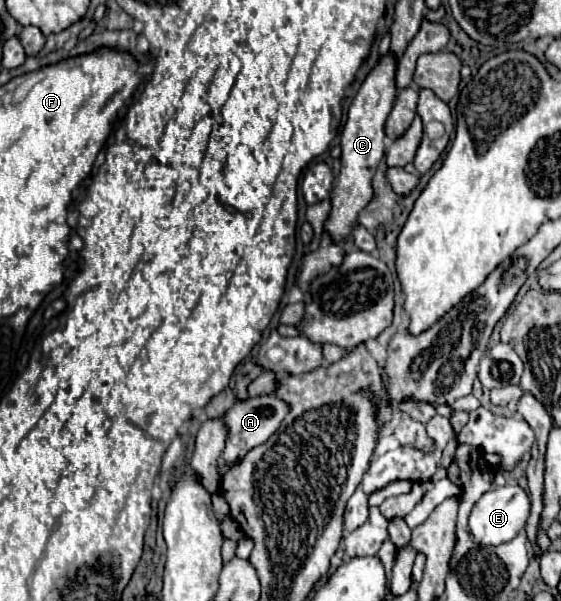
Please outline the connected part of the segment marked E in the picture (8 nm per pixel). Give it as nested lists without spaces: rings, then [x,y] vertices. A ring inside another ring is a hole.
[[[504,485],[498,489],[490,489],[486,491],[480,501],[474,505],[470,519],[468,519],[468,529],[472,539],[482,545],[502,545],[510,539],[514,539],[518,535],[518,531],[524,529],[526,521],[530,515],[530,499],[526,495],[526,491],[520,485]]]

